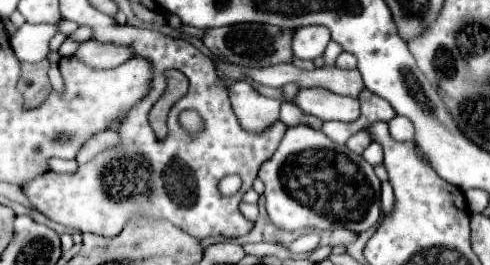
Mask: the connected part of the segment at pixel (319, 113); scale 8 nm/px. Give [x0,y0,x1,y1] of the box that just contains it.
[296,89,360,123]

